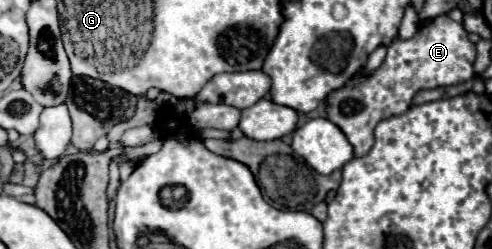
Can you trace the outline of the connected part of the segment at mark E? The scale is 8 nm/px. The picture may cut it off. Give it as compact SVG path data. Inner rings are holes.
M438 16L418 26L418 32L410 40L396 38L382 66L372 78L356 76L344 88L328 96L328 118L334 122L354 148L354 156L360 158L370 152L374 144L374 128L378 122L404 114L412 104L412 96L424 88L452 86L472 78L472 66L476 60L476 48L468 40L468 32L448 16Z

